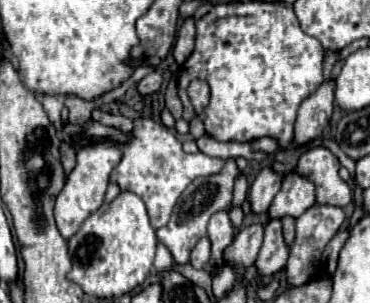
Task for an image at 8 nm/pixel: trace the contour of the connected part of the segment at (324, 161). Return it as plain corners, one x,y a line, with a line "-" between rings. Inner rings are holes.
323,146
311,148
299,158
297,172
305,174
315,184
317,204
343,208
351,202
351,186
339,178
339,166
337,156

